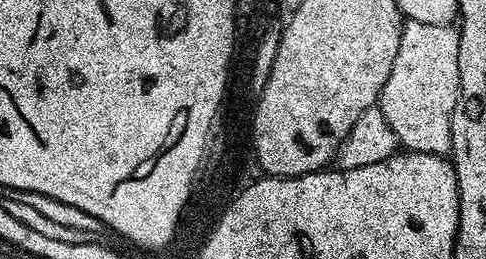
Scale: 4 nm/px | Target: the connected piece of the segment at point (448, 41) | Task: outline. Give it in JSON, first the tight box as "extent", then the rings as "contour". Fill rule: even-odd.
{"extent":[377,22,460,157],"contour":[[[407,22],[402,29],[400,49],[396,53],[396,61],[392,65],[392,73],[388,73],[388,81],[384,81],[382,94],[378,96],[377,106],[382,108],[383,117],[399,144],[407,151],[432,153],[443,157],[451,154],[452,113],[456,109],[458,90],[460,89],[460,41],[458,31],[450,25],[432,25],[431,23]]]}

